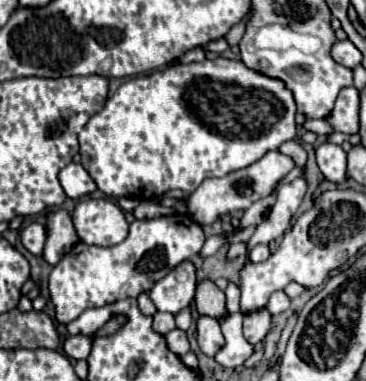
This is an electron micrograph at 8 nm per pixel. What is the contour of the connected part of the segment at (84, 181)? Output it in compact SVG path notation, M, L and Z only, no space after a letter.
M71 162L69 166L65 166L59 172L59 180L61 180L61 186L63 186L65 194L69 198L75 198L75 200L79 200L79 198L83 198L83 196L87 196L87 194L91 194L91 192L97 190L95 180L77 162Z

